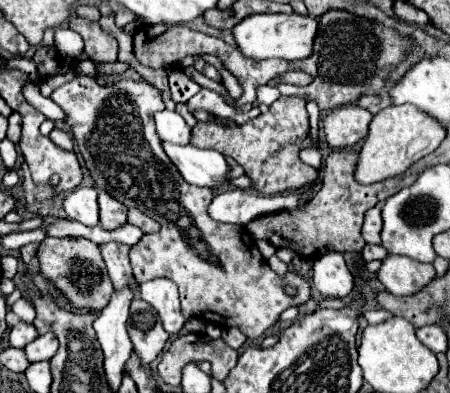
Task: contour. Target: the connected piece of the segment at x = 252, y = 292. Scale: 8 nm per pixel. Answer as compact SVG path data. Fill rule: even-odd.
M78 76L54 90L50 98L66 112L64 122L70 126L96 186L122 204L136 206L160 224L160 232L144 234L142 240L130 248L130 264L138 284L152 278L170 278L178 286L182 314L186 318L196 316L222 328L224 324L238 326L248 338L260 338L280 320L280 314L288 306L300 306L311 297L310 285L294 270L290 270L284 278L270 270L268 262L260 256L256 242L244 226L224 224L210 218L208 206L214 198L212 190L188 184L180 176L178 168L168 160L162 148L162 140L156 136L152 116L158 110L164 110L164 102L160 98L160 92L152 84L148 84L146 80L120 80L112 88L104 88L98 86L96 80L90 76ZM286 286L296 288L296 294L286 294Z

